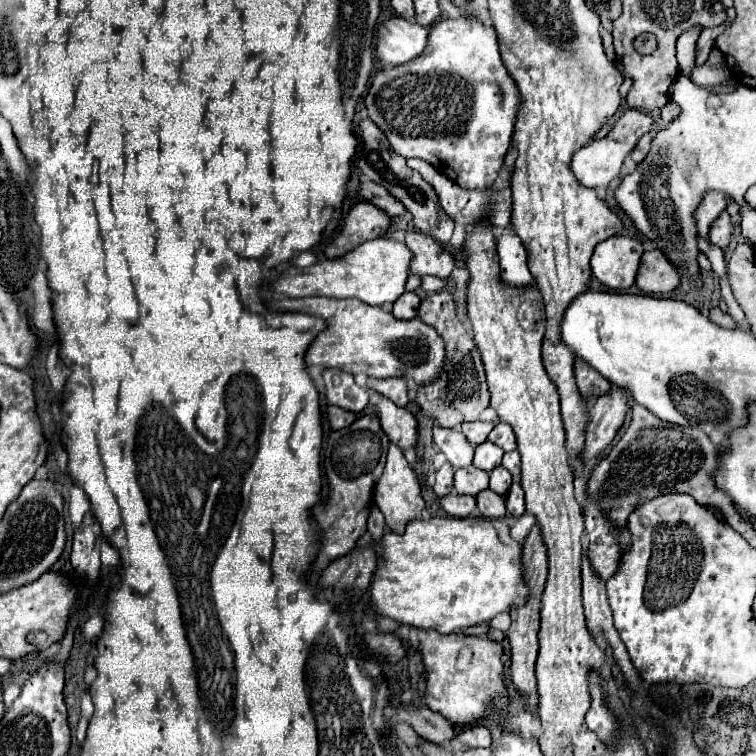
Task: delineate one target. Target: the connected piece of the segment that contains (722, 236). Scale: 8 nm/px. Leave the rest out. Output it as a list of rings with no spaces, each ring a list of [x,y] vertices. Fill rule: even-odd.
[[[722,212],[710,226],[708,230],[708,240],[718,246],[718,248],[724,248],[728,246],[730,238],[732,238],[732,232],[734,232],[734,226],[730,222],[730,214],[728,212]]]

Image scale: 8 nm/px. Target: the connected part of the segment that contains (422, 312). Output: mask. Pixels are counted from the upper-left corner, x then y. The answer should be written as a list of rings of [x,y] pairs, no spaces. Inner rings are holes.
[[[444,290],[444,292],[436,292],[428,298],[424,298],[422,304],[420,304],[418,316],[426,324],[440,330],[440,336],[446,342],[448,360],[446,360],[446,368],[444,368],[444,374],[440,376],[440,380],[418,388],[416,402],[422,406],[422,410],[430,412],[430,416],[434,420],[438,420],[440,426],[444,426],[444,428],[454,428],[458,424],[478,420],[480,412],[490,402],[486,374],[484,374],[484,366],[482,366],[482,360],[480,360],[480,352],[476,350],[474,342],[466,334],[464,324],[456,316],[456,306],[454,306],[452,294],[448,290]]]

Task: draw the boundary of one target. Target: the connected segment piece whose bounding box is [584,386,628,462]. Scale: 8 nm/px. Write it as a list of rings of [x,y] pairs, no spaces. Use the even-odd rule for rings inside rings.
[[[612,386],[612,392],[606,392],[590,408],[590,422],[586,428],[586,450],[584,462],[592,460],[602,452],[618,434],[628,414],[628,392],[620,386]]]

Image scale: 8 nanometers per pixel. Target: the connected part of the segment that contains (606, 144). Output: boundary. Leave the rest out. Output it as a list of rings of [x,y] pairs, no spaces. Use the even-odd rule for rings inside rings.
[[[636,108],[624,110],[624,114],[618,118],[618,124],[612,128],[612,132],[606,138],[594,140],[592,144],[584,146],[582,152],[576,152],[576,158],[572,158],[572,172],[588,188],[608,186],[608,182],[612,182],[614,178],[620,176],[622,164],[624,164],[626,156],[638,146],[638,140],[644,134],[652,132],[652,128],[654,128],[654,118],[650,114],[636,110]]]

